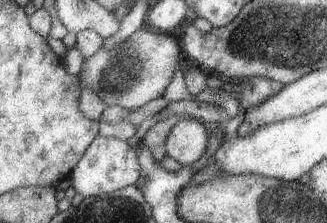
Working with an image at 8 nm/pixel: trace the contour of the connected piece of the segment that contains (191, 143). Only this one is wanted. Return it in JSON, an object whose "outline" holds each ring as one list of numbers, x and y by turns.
{"outline":[[184,117,172,127,165,139,165,155,182,166,190,165,202,157,209,142,209,129,195,117]]}

